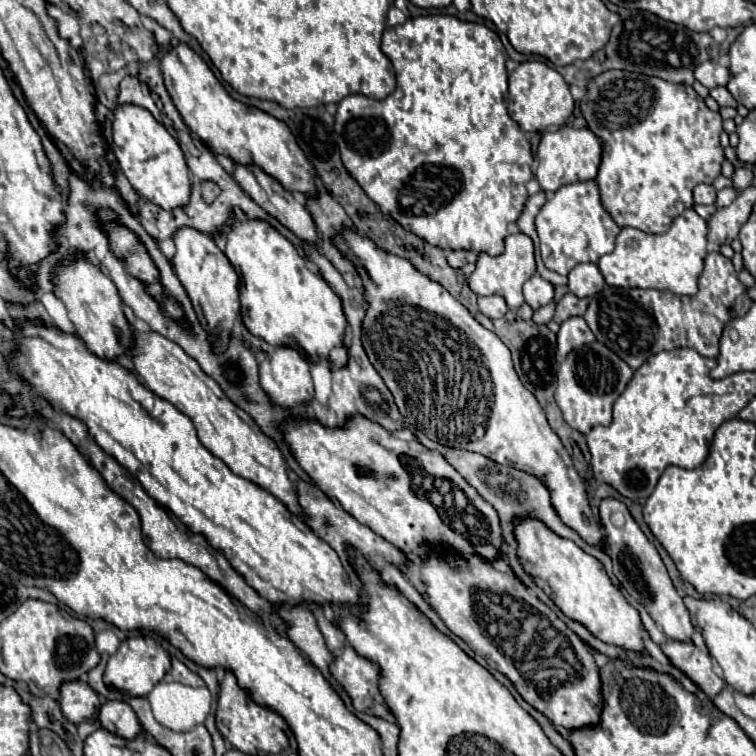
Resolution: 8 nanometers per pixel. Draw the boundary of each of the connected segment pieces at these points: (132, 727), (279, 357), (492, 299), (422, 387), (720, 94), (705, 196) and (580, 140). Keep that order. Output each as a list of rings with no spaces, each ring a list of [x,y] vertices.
[[[106,700],[98,708],[98,720],[106,730],[112,730],[122,738],[132,738],[132,734],[142,730],[136,712],[124,700]]]
[[[276,346],[272,354],[260,362],[260,384],[272,398],[272,402],[280,406],[296,406],[298,402],[306,402],[314,398],[314,386],[310,376],[310,360],[296,348]]]
[[[480,296],[478,308],[488,318],[502,318],[508,312],[508,306],[506,306],[504,298],[500,298],[500,296]]]
[[[348,228],[336,234],[332,244],[344,256],[348,252],[346,258],[360,270],[368,302],[362,346],[392,392],[404,422],[438,444],[478,452],[502,466],[538,476],[548,486],[562,522],[602,548],[602,532],[592,518],[584,480],[552,432],[542,406],[514,372],[508,346],[406,258],[382,250],[374,240]]]
[[[724,86],[712,88],[712,90],[710,90],[710,96],[712,96],[720,106],[730,106],[730,108],[736,108],[736,106],[738,106],[738,102],[732,98],[732,94],[730,94]]]
[[[700,184],[694,188],[694,202],[696,204],[704,204],[704,206],[710,206],[716,202],[716,190],[714,186],[708,186],[708,184]]]
[[[562,126],[554,132],[544,132],[538,146],[536,180],[542,192],[556,192],[564,184],[594,180],[600,166],[600,156],[602,156],[600,140],[588,128],[576,130],[572,126]]]

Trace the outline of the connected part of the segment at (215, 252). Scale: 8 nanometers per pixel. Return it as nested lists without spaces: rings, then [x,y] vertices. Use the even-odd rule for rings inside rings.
[[[182,226],[174,232],[172,240],[176,244],[176,254],[172,258],[174,272],[192,300],[192,306],[198,314],[200,324],[206,330],[220,330],[214,350],[224,352],[228,346],[228,338],[232,334],[232,324],[234,324],[236,316],[240,314],[238,274],[232,268],[232,264],[228,262],[226,254],[216,246],[216,242],[210,234],[204,234],[190,226]]]

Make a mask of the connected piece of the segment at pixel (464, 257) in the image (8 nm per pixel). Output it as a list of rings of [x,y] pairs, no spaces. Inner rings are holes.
[[[448,250],[446,258],[448,258],[448,264],[452,268],[462,268],[468,262],[476,262],[476,252],[470,252],[470,250]]]

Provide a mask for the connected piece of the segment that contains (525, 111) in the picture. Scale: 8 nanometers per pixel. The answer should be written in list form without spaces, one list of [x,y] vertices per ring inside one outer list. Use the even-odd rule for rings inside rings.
[[[522,62],[510,74],[510,96],[508,96],[508,112],[512,120],[520,124],[526,132],[542,132],[550,126],[562,126],[570,118],[574,110],[574,100],[570,96],[566,80],[544,62]]]

